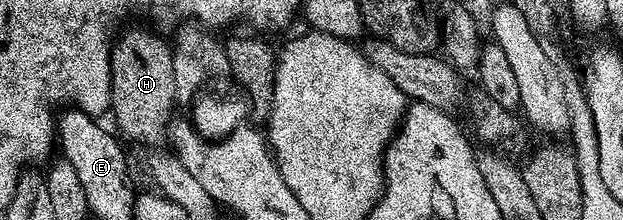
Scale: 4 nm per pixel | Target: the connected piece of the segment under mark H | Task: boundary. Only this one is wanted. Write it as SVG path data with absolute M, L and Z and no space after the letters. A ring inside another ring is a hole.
M135 27L121 35L114 40L111 49L110 114L115 114L115 123L120 131L118 134L124 140L153 143L149 145L162 144L159 142L164 142L173 118L171 106L175 103L175 91L177 92L172 48L168 40L166 43L161 36L154 35L143 27Z

